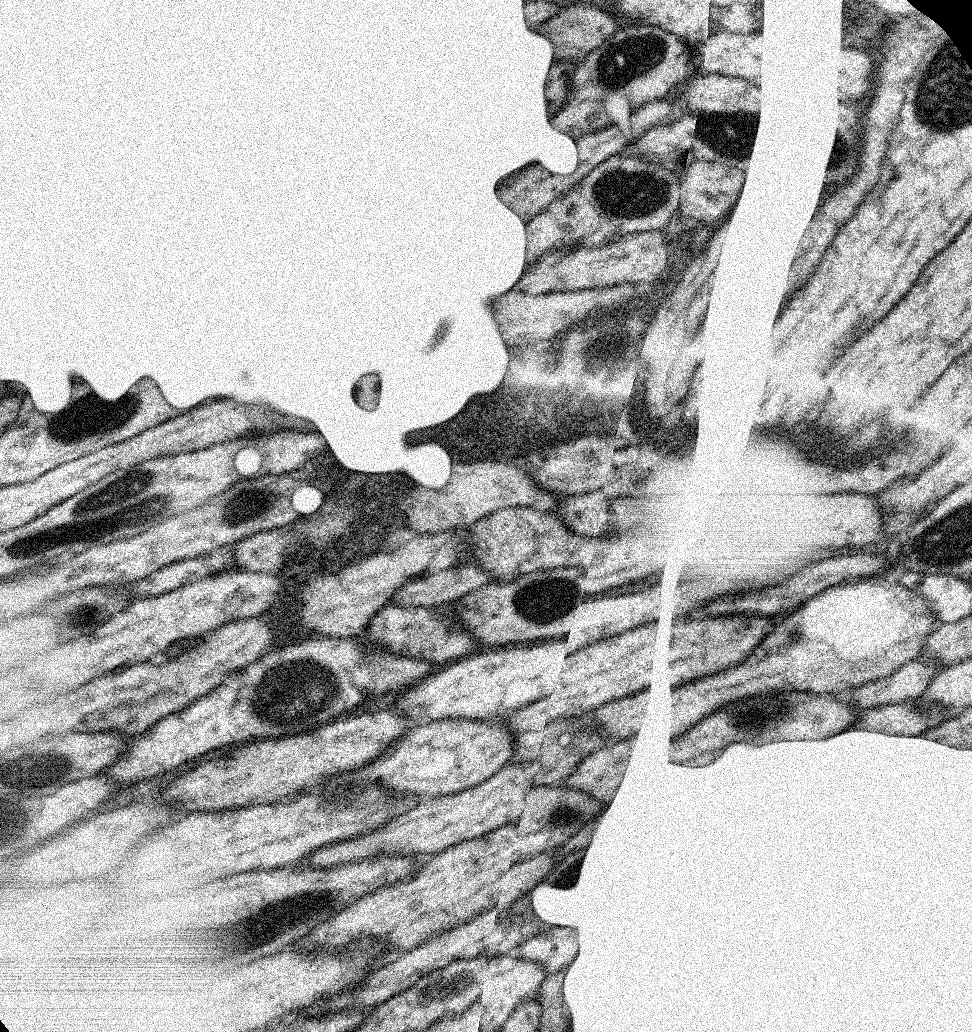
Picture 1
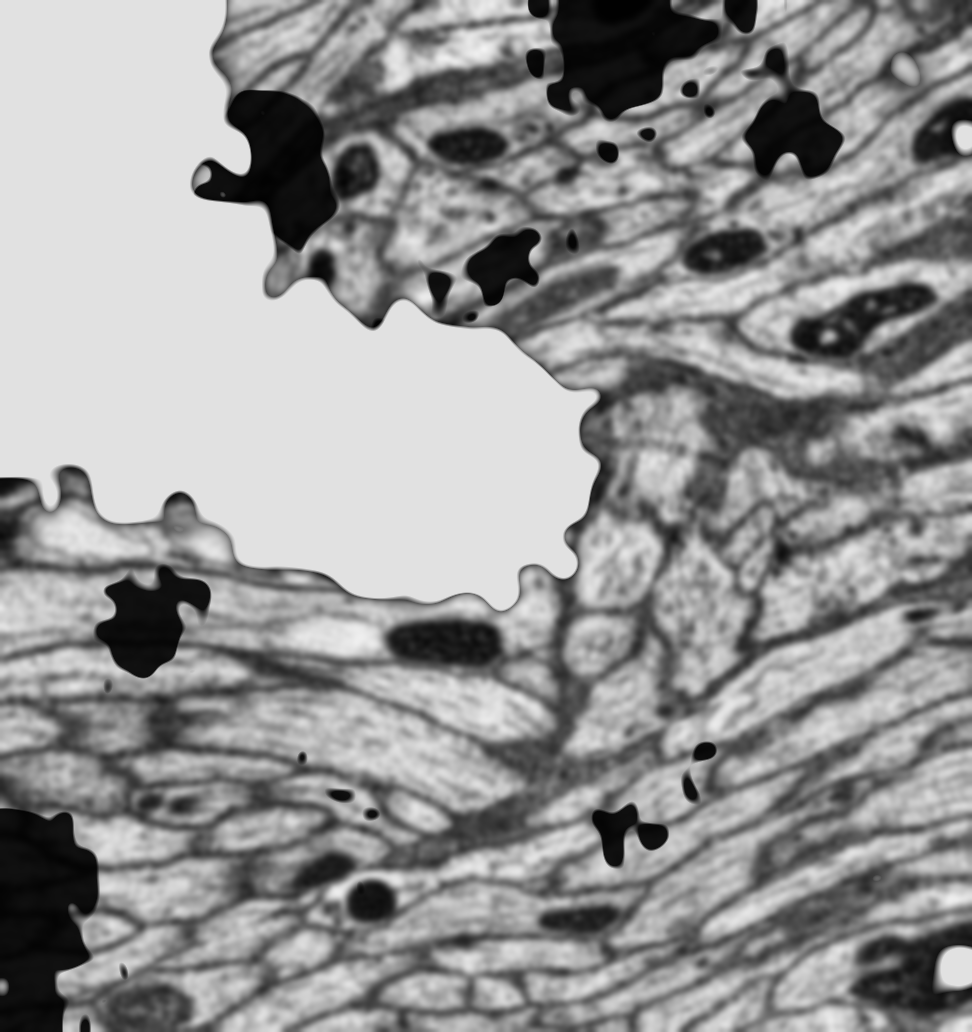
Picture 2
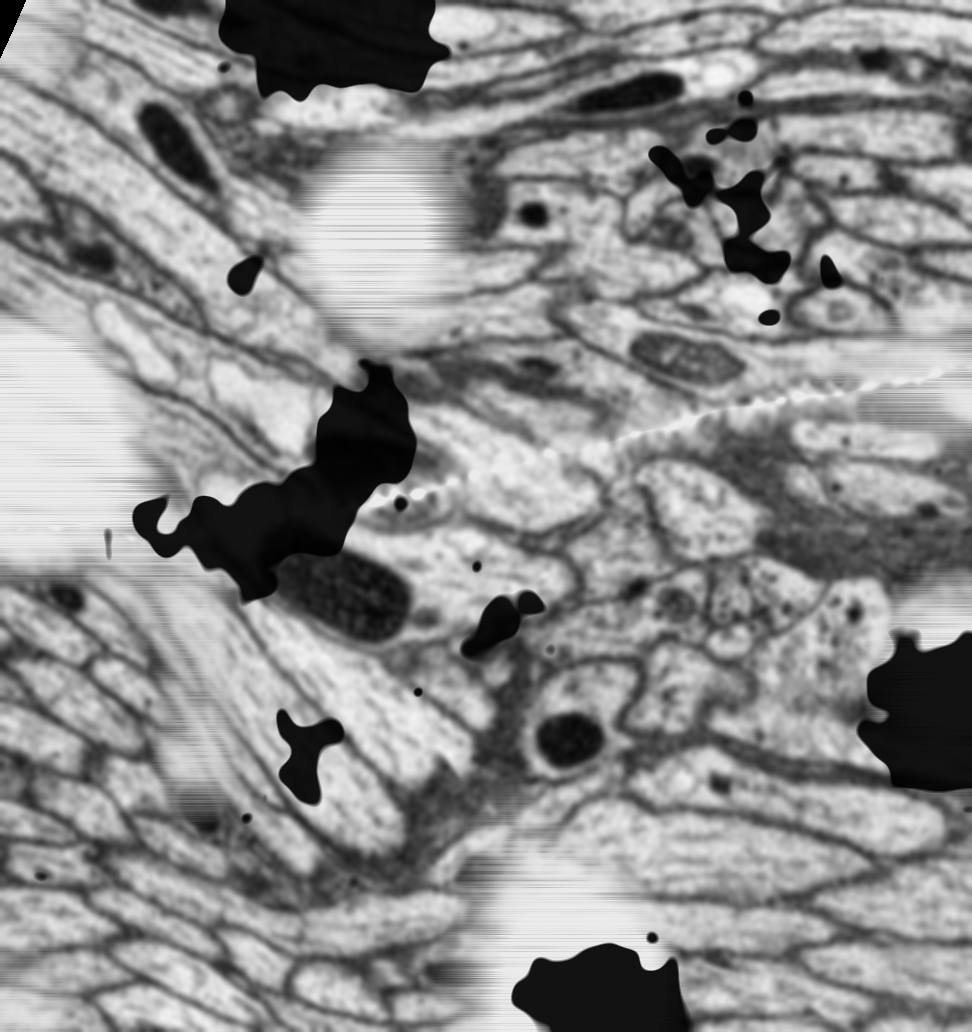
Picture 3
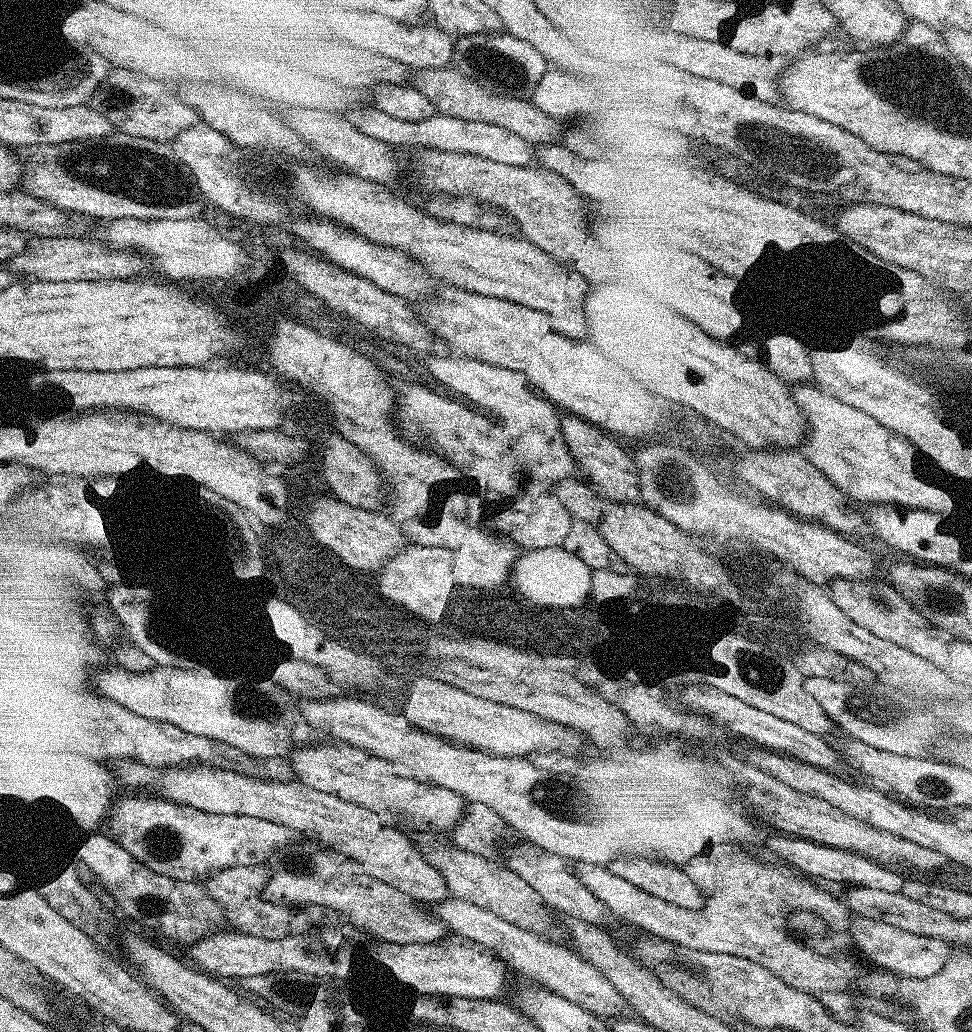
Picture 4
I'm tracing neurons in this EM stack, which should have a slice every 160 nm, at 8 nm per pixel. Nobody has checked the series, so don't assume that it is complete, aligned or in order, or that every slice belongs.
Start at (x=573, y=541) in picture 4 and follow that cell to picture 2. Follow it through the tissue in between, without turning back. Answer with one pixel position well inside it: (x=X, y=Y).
(x=762, y=521)

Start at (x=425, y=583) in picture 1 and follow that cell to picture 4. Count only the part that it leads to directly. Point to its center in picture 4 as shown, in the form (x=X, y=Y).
(x=585, y=503)

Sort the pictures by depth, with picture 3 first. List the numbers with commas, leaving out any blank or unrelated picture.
3, 2, 4, 1

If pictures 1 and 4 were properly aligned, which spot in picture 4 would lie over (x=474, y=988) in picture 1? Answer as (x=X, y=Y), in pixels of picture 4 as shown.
(x=768, y=123)

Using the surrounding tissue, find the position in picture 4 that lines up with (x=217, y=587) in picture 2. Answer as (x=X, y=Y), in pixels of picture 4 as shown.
(x=42, y=467)

